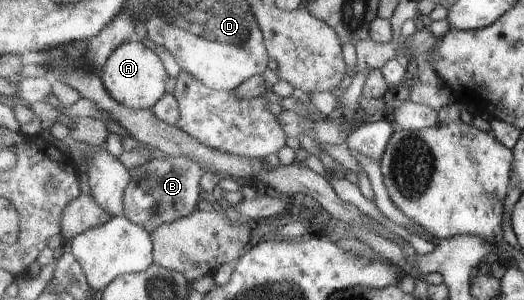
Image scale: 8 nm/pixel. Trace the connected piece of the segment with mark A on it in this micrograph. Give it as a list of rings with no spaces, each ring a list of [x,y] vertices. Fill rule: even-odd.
[[[132,39],[119,45],[108,58],[101,71],[101,78],[107,92],[122,105],[135,110],[147,110],[167,94],[167,69],[155,51]]]

